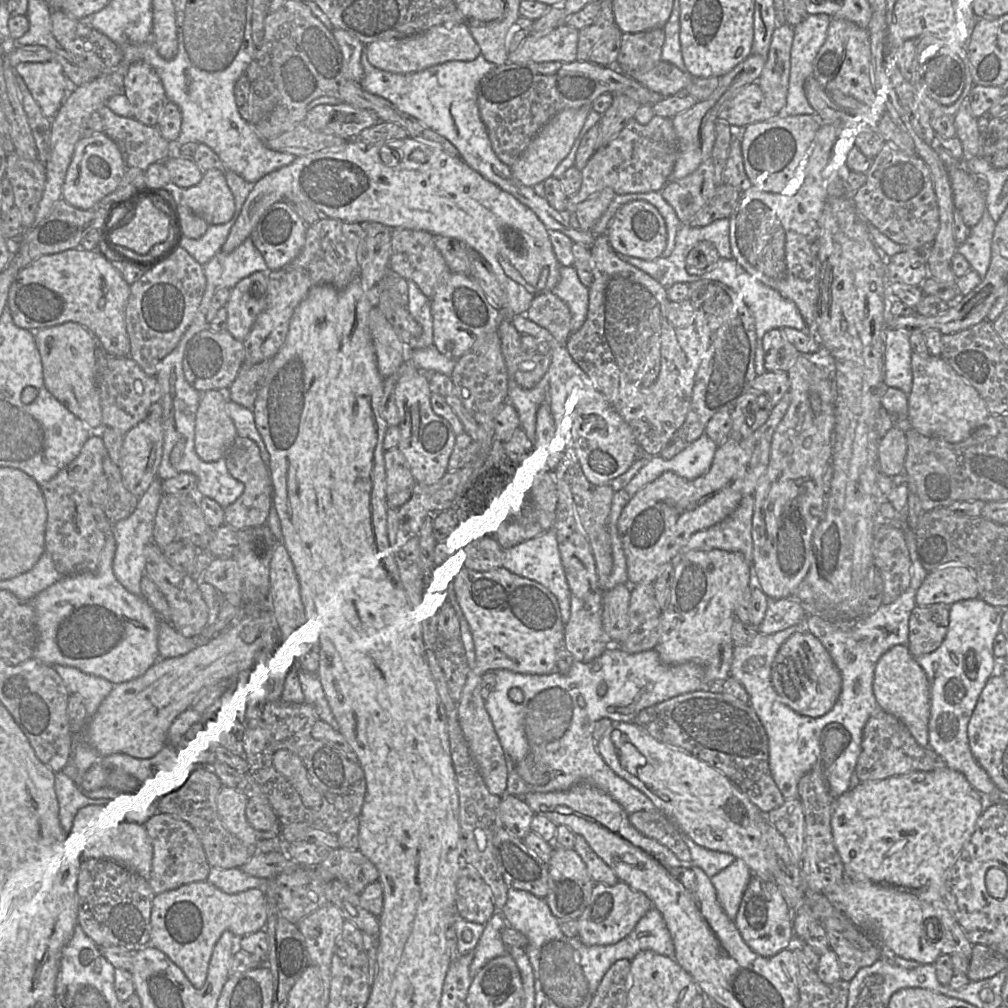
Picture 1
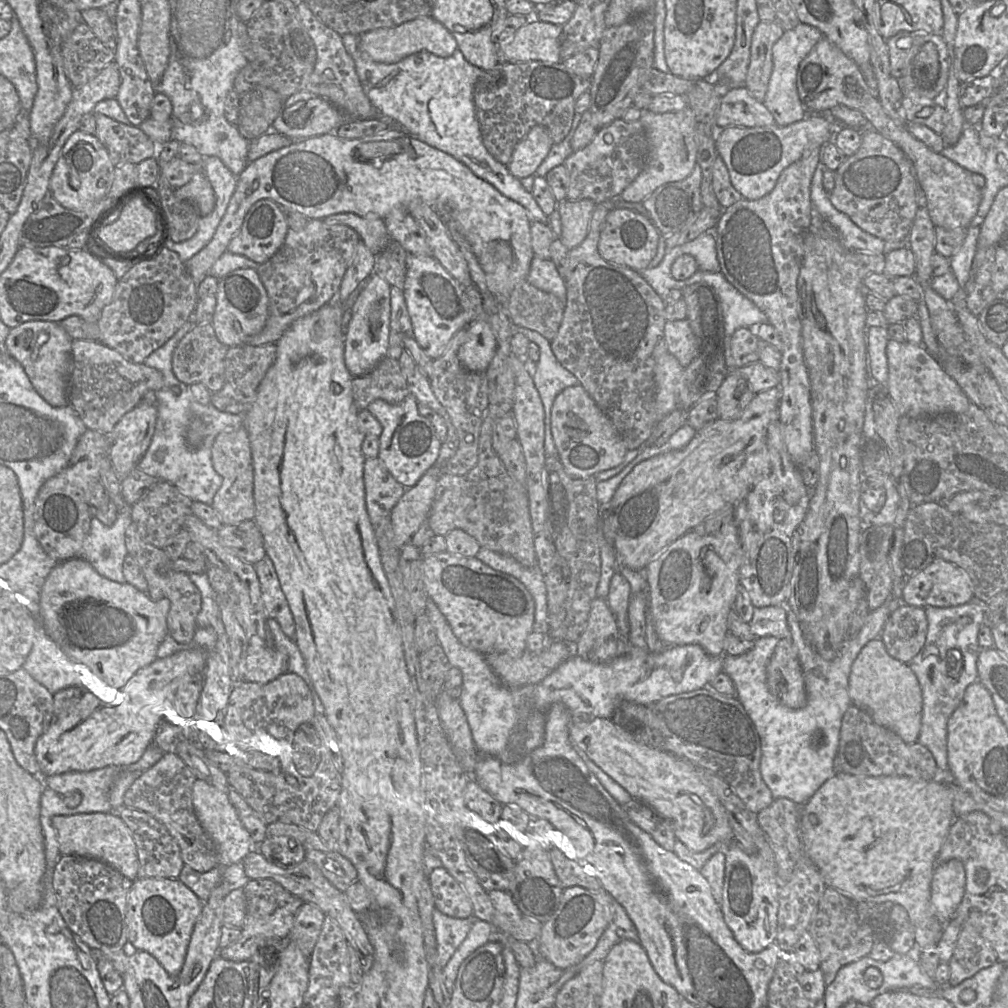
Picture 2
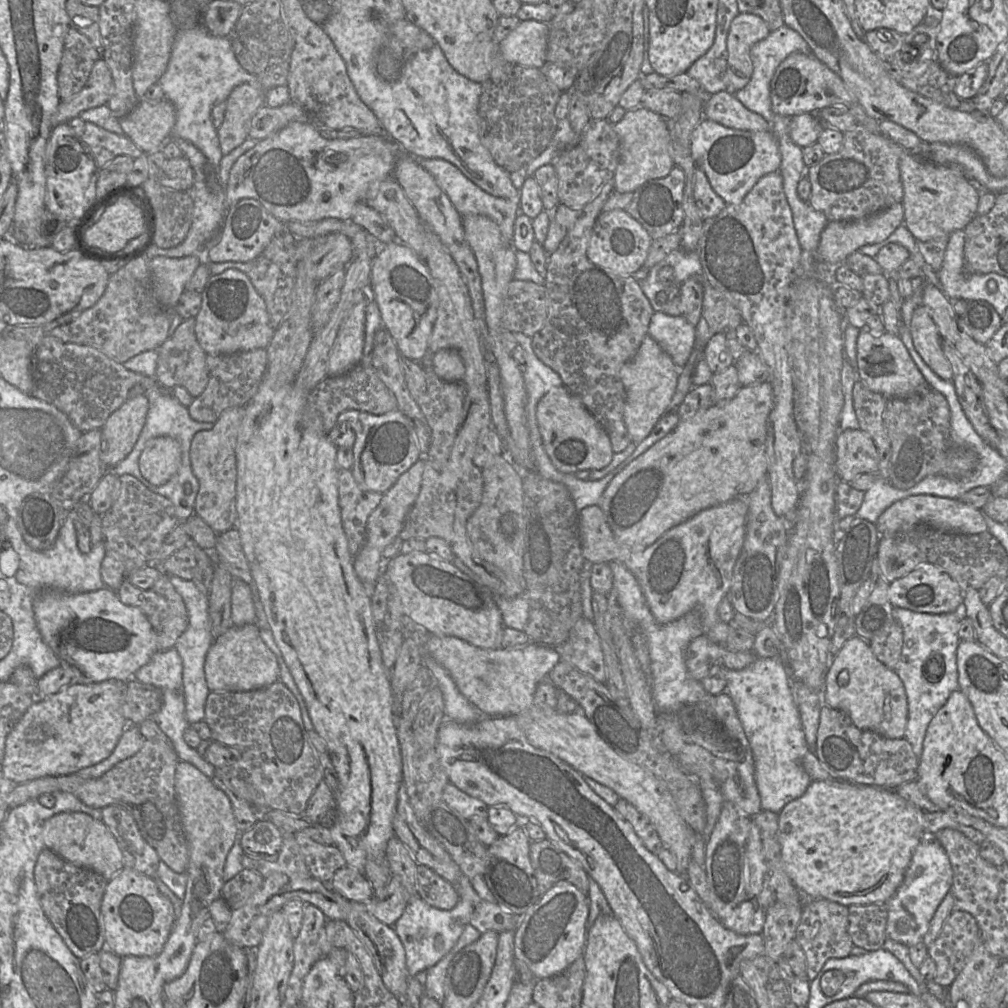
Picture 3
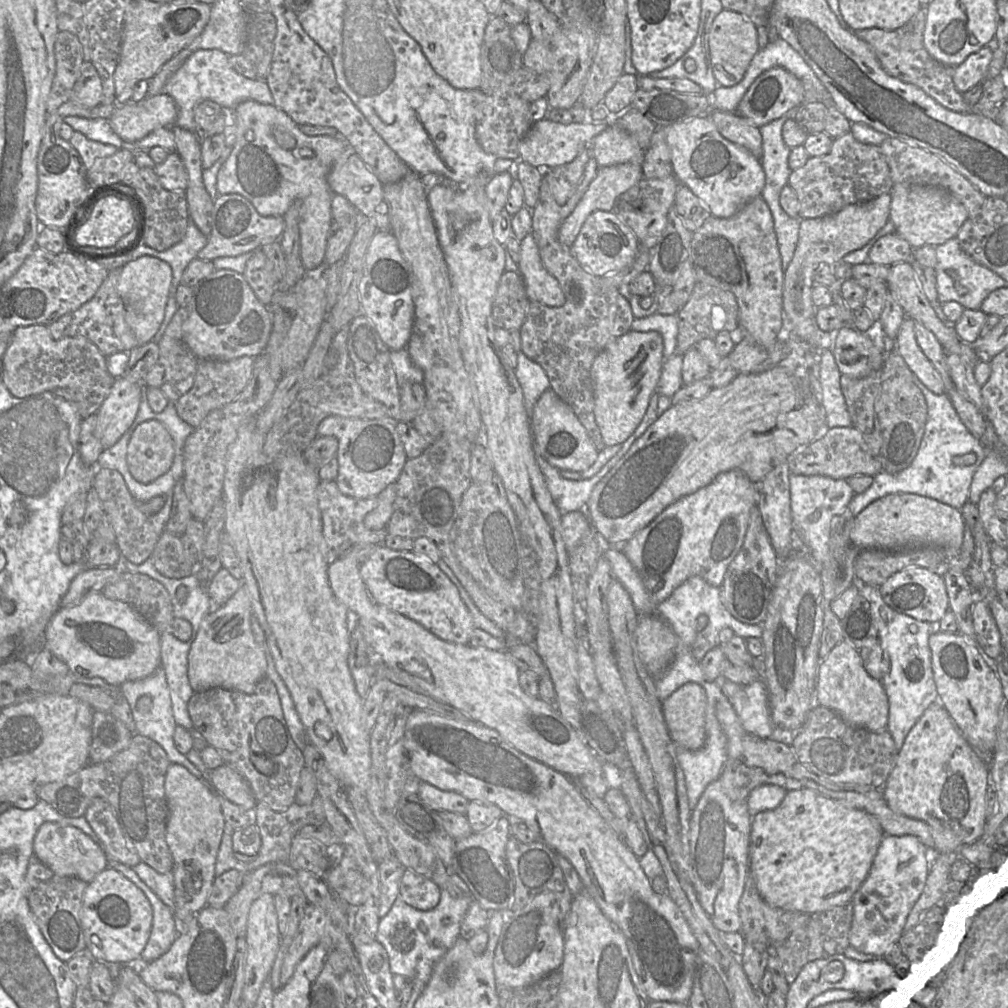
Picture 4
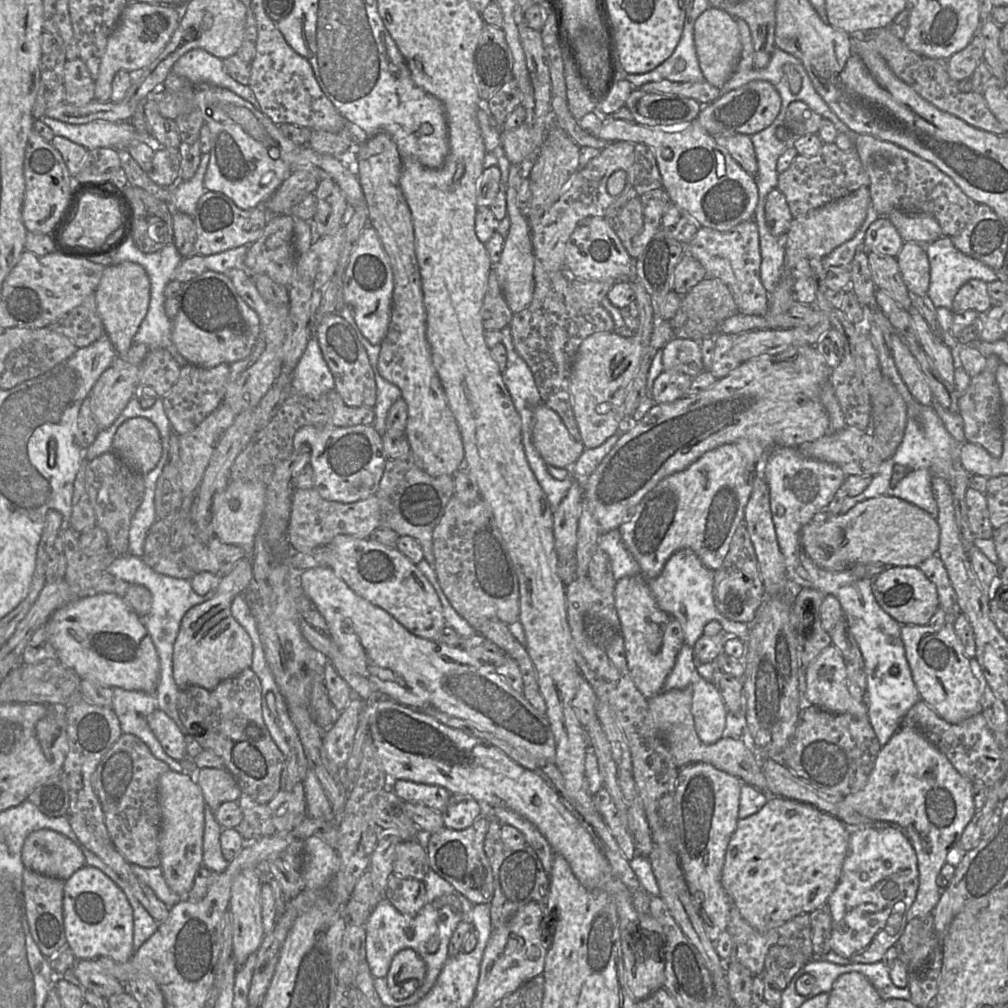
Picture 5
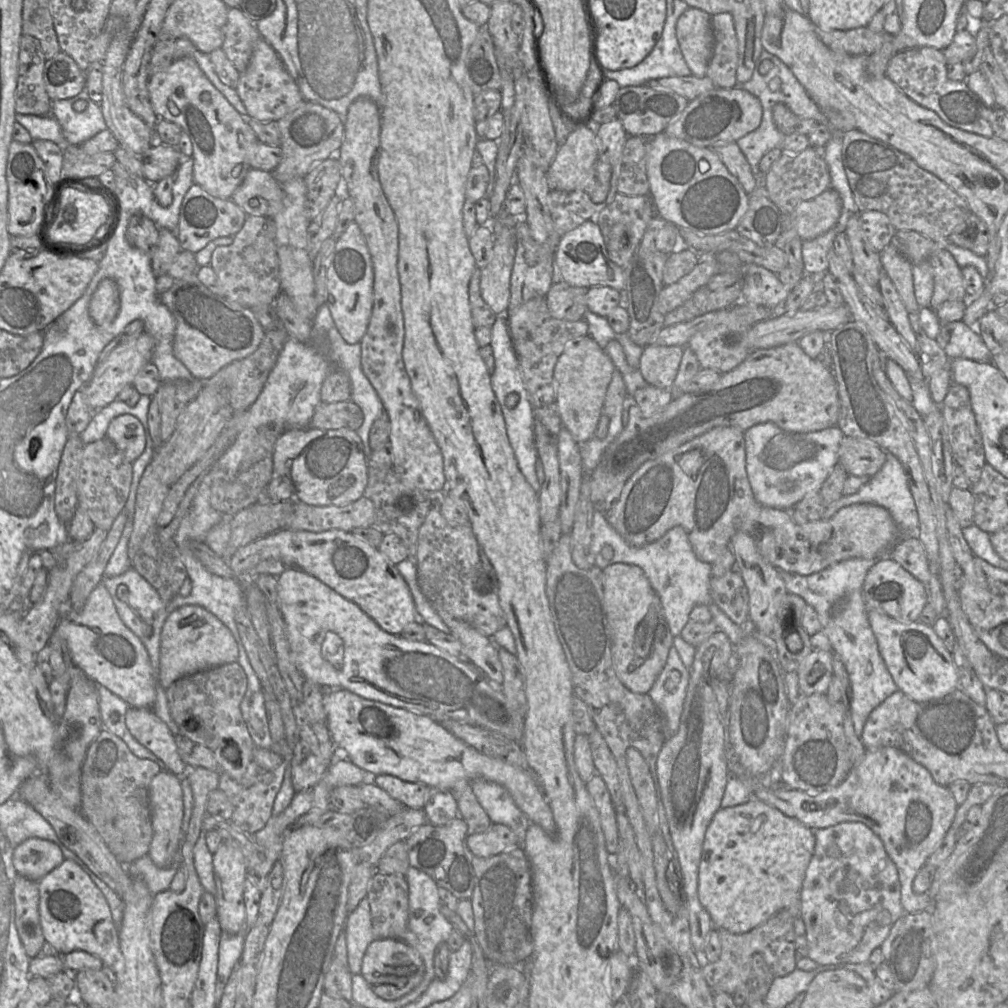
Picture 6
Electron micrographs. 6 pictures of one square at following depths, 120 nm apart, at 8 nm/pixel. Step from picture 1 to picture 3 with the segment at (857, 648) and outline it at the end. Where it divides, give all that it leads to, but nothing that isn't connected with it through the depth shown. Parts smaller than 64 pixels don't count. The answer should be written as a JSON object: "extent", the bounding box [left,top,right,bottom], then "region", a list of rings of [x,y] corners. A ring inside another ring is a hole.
{"extent":[724,657,812,813],"region":[[[755,657],[754,662],[742,670],[724,669],[727,682],[725,693],[731,697],[750,743],[755,767],[756,785],[762,811],[779,813],[788,803],[801,797],[812,783],[802,760],[810,751],[803,731],[800,713],[792,692],[792,683],[785,665],[779,657]]]}

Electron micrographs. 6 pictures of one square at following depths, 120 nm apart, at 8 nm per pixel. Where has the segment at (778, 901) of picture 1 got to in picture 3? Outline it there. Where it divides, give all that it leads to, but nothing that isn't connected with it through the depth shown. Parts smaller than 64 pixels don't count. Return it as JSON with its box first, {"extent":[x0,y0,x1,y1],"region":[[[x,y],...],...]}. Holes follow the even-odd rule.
{"extent":[704,802,766,934],"region":[[[724,802],[720,815],[706,839],[704,867],[710,887],[710,910],[716,918],[726,929],[737,934],[761,934],[766,921],[766,910],[756,902],[756,899],[762,891],[766,872],[762,839],[753,817],[744,814],[733,803]]]}

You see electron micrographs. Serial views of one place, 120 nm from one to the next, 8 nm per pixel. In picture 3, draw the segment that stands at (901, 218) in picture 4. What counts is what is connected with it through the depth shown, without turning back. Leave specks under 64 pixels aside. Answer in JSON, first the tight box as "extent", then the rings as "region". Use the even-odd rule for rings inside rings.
{"extent":[900,147,981,242],"region":[[[901,147],[900,175],[903,184],[903,225],[918,242],[949,236],[963,230],[978,215],[981,189],[976,188],[963,173],[946,165],[937,164]]]}

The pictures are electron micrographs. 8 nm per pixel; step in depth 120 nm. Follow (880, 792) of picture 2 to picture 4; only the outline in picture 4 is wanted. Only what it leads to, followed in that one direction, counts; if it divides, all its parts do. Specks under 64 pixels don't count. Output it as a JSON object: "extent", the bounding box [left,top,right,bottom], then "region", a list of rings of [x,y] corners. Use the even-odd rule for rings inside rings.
{"extent":[750,789,885,914],"region":[[[811,789],[789,791],[777,808],[752,818],[750,876],[769,905],[821,914],[851,902],[868,876],[885,835],[879,822],[862,810],[847,807]]]}

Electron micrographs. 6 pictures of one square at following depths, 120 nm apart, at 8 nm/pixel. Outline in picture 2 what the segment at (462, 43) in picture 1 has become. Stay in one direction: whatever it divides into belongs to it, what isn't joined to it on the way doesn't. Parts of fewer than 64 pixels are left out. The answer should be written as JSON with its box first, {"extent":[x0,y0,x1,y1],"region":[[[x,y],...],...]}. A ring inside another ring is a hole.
{"extent":[360,17,458,64],"region":[[[421,17],[393,28],[377,29],[360,35],[361,52],[377,63],[394,64],[422,51],[446,58],[458,50],[457,42],[449,30],[432,17]]]}

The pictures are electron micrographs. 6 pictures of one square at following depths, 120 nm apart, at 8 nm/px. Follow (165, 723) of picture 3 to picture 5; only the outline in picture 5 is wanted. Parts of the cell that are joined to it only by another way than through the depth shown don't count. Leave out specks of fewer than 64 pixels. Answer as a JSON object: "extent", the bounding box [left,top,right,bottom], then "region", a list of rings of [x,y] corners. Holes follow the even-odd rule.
{"extent":[112,688,184,772],"region":[[[112,688],[112,710],[120,721],[124,734],[133,734],[140,738],[159,760],[166,763],[170,769],[184,772],[181,762],[165,753],[160,742],[150,729],[147,716],[158,710],[158,699],[155,693]]]}

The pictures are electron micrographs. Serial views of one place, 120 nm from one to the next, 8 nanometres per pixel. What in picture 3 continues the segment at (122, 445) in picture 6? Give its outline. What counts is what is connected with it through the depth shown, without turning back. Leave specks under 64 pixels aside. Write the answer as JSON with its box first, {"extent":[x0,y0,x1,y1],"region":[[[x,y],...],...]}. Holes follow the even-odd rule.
{"extent":[139,436,181,486],"region":[[[170,436],[151,438],[139,457],[142,477],[153,486],[167,483],[181,465],[181,446]]]}

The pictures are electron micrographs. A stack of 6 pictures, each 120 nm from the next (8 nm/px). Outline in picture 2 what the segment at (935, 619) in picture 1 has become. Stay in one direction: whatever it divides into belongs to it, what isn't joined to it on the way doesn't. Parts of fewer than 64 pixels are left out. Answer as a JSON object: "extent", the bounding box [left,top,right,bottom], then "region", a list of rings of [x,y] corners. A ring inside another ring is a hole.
{"extent":[879,604,927,663],"region":[[[902,604],[889,617],[879,639],[891,657],[908,663],[923,649],[927,630],[926,610]]]}

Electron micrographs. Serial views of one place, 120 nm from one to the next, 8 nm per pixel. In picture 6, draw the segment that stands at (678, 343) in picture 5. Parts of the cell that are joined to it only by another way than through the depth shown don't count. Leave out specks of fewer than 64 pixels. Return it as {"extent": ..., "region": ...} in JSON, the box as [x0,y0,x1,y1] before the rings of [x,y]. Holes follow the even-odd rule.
{"extent":[639,346,685,389],"region":[[[646,346],[643,349],[639,371],[648,385],[671,389],[677,375],[685,347]]]}

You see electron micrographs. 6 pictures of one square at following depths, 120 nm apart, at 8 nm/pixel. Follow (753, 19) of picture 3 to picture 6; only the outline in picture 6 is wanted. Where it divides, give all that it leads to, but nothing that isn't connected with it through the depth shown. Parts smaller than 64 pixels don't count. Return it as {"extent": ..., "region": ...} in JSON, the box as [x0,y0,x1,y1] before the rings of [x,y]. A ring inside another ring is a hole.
{"extent":[676,9,714,77],"region":[[[687,9],[678,19],[676,36],[692,74],[705,77],[714,47],[712,15],[697,9]]]}

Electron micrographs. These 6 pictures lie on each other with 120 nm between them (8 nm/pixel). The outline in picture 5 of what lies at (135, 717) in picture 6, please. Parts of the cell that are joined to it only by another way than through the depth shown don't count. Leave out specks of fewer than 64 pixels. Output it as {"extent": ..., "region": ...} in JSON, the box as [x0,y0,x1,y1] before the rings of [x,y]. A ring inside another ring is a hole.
{"extent":[147,710,187,762],"region":[[[156,710],[147,716],[147,722],[165,753],[179,762],[184,761],[187,757],[184,734],[174,720]]]}

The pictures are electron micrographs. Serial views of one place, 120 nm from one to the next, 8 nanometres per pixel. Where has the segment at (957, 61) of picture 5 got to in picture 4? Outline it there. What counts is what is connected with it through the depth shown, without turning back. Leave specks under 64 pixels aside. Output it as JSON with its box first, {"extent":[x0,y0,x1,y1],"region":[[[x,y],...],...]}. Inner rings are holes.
{"extent":[953,45,992,93],"region":[[[986,45],[970,54],[963,63],[955,67],[953,80],[959,92],[965,93],[985,80],[992,55],[992,48]]]}

